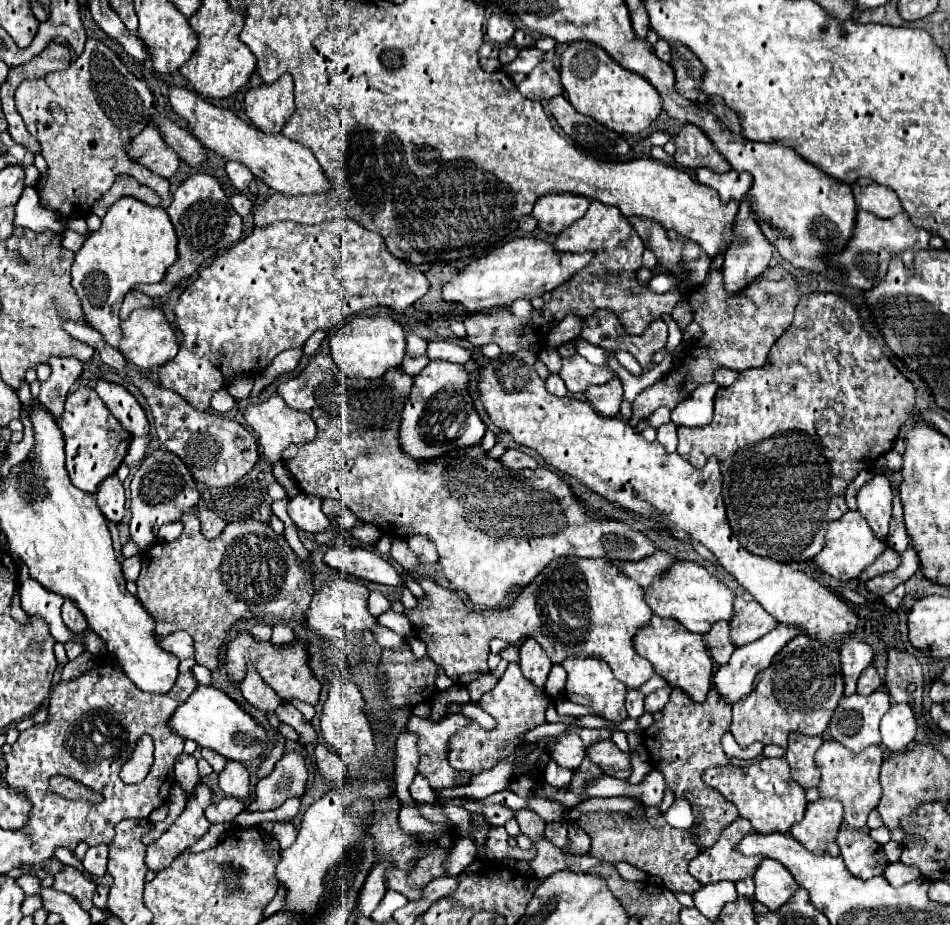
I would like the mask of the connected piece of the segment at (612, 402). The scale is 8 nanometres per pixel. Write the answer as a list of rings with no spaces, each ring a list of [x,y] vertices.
[[[612,378],[604,386],[590,386],[584,392],[584,396],[598,414],[616,416],[620,412],[620,402],[622,402],[622,384],[618,378]]]

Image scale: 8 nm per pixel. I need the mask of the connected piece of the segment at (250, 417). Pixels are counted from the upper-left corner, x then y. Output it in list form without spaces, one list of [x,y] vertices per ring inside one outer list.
[[[272,394],[268,400],[260,402],[260,404],[250,404],[244,412],[246,422],[252,426],[252,430],[258,434],[260,438],[260,446],[264,450],[264,458],[272,464],[282,460],[282,452],[288,444],[302,444],[302,442],[310,442],[316,436],[316,424],[310,418],[308,412],[300,412],[290,408],[284,398],[280,394]]]

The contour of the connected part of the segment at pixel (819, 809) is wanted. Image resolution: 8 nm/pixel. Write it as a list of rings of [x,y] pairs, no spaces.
[[[822,798],[808,804],[804,820],[794,824],[790,834],[816,854],[828,852],[832,856],[838,856],[840,848],[836,844],[836,834],[842,826],[842,814],[844,810],[840,800]]]

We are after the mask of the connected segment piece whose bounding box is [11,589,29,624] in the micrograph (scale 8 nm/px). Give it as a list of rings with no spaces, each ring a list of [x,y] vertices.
[[[18,589],[15,591],[14,598],[12,599],[11,614],[14,619],[20,622],[20,624],[28,623],[29,617],[20,606],[20,594]]]

